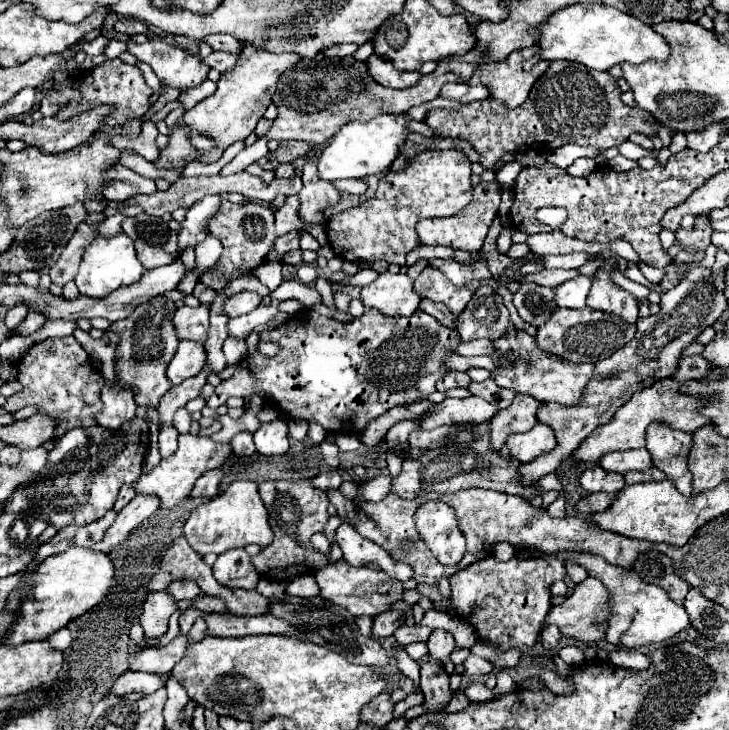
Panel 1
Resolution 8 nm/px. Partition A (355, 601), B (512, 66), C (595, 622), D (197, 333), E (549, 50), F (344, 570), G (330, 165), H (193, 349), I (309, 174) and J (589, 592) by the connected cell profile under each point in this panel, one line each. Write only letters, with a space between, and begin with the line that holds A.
A F
B
C J
D
E
G
H
I

